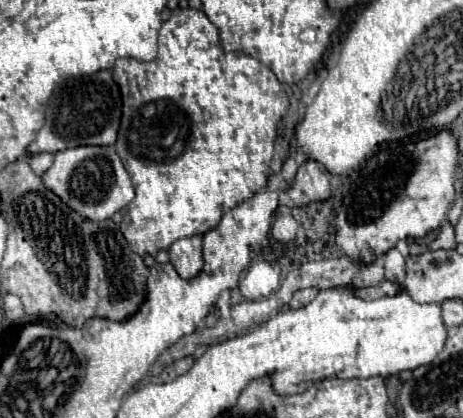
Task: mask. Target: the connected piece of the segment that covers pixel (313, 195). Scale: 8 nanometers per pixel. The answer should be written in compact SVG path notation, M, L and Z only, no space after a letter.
M306 161L300 169L298 175L306 177L296 177L296 183L292 189L288 189L280 194L279 202L287 207L306 207L314 201L326 201L330 199L330 179L328 173L322 169L318 161Z

